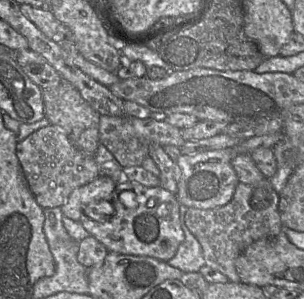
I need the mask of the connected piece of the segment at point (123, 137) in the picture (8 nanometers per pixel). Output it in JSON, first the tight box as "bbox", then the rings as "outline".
{"bbox":[99,115,185,168],"outline":[[[101,115],[99,120],[99,140],[123,168],[142,166],[144,159],[149,156],[151,144],[158,144],[162,147],[173,145],[179,148],[185,143],[181,129],[166,121],[156,121],[152,118],[139,119],[126,115]]]}

